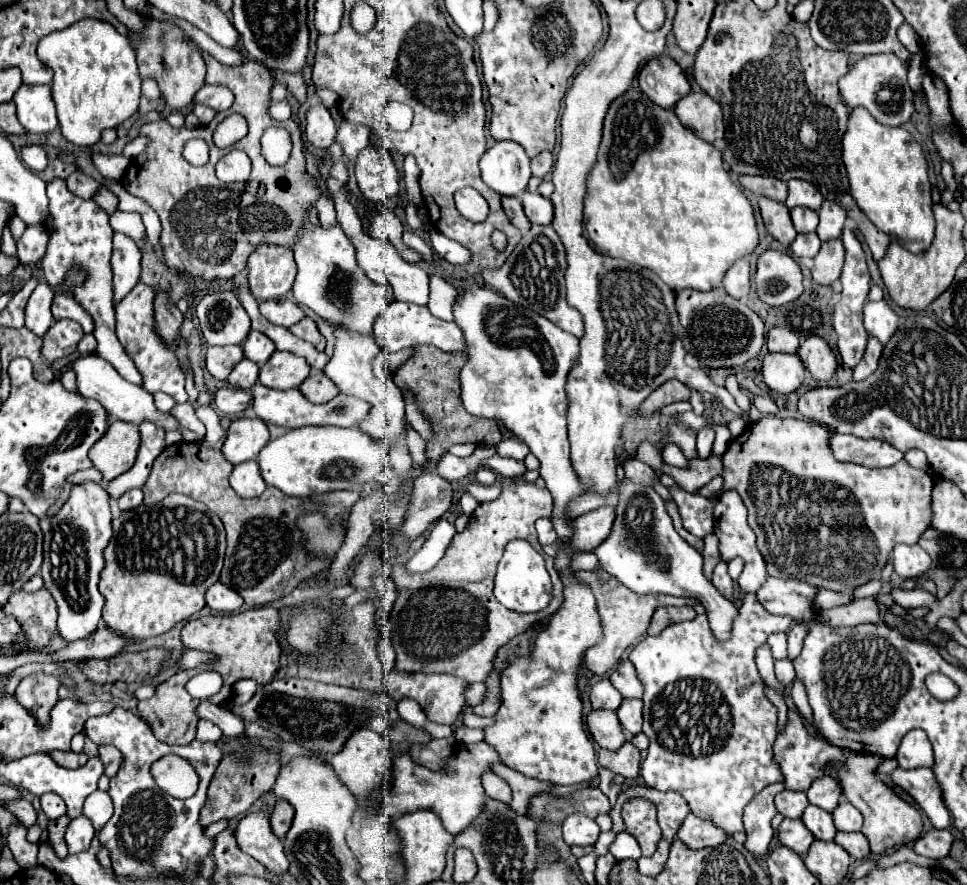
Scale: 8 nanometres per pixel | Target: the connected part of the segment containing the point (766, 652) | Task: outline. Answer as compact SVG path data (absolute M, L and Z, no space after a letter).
M764 643L762 647L758 647L756 651L756 665L758 665L758 671L764 679L764 683L768 683L770 687L778 689L780 693L784 691L784 685L780 685L774 677L774 657L772 657L772 651L770 651L770 645Z

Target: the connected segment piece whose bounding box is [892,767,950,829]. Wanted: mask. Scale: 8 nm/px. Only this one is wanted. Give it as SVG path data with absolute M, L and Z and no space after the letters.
M896 769L892 771L892 781L900 785L904 791L908 791L930 823L936 829L946 829L950 825L948 809L944 807L944 799L940 795L940 785L936 783L936 777L932 775L932 769Z

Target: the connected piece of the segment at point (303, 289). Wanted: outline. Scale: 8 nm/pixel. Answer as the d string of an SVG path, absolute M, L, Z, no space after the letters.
M302 223L298 241L294 243L294 259L298 263L298 275L292 291L298 303L310 307L328 323L340 323L358 333L372 335L374 319L392 303L392 293L390 287L372 283L364 271L360 271L354 247L338 225L324 229L318 223L314 229L308 229L306 223Z

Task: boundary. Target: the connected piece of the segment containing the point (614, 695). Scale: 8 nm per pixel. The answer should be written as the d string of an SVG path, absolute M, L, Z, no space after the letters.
M602 679L596 683L590 691L590 701L594 709L618 709L622 703L622 695L614 689L614 685L608 679Z

